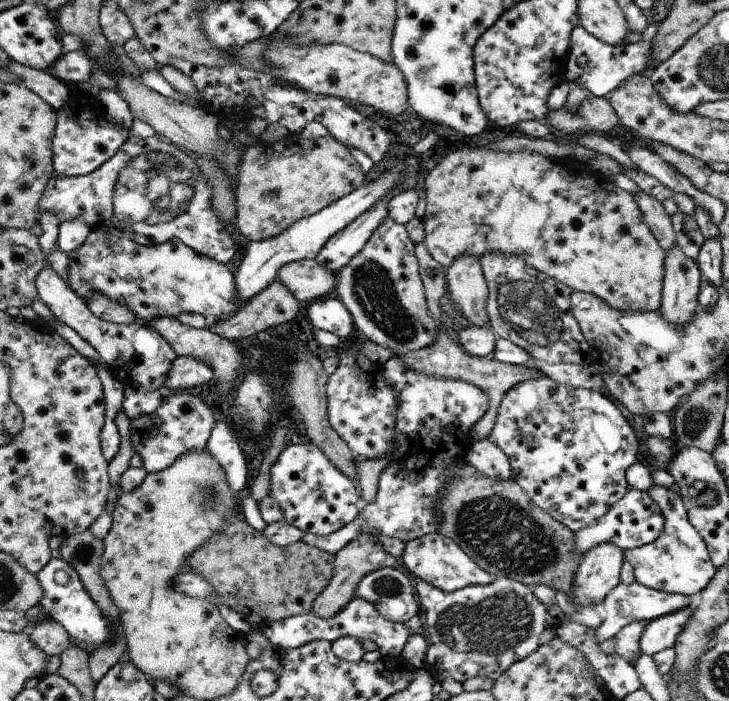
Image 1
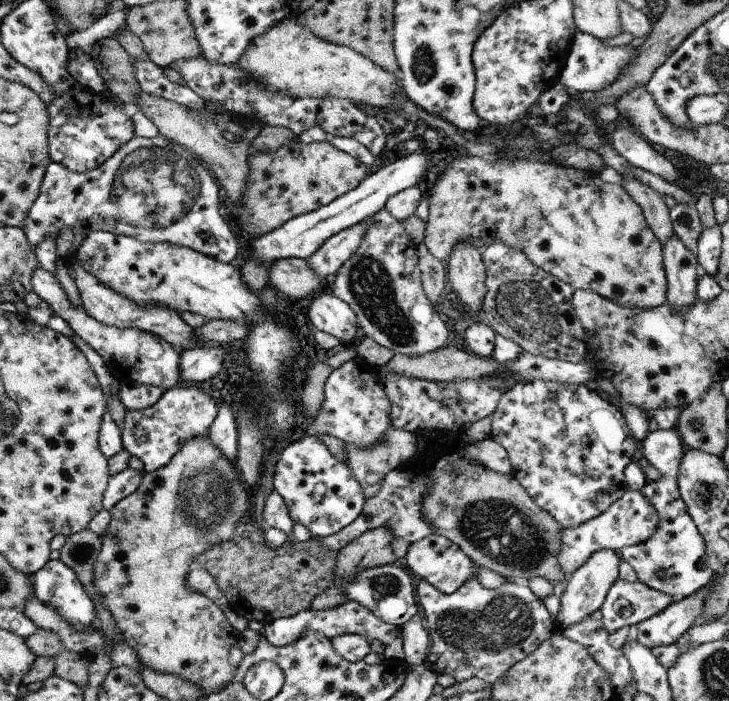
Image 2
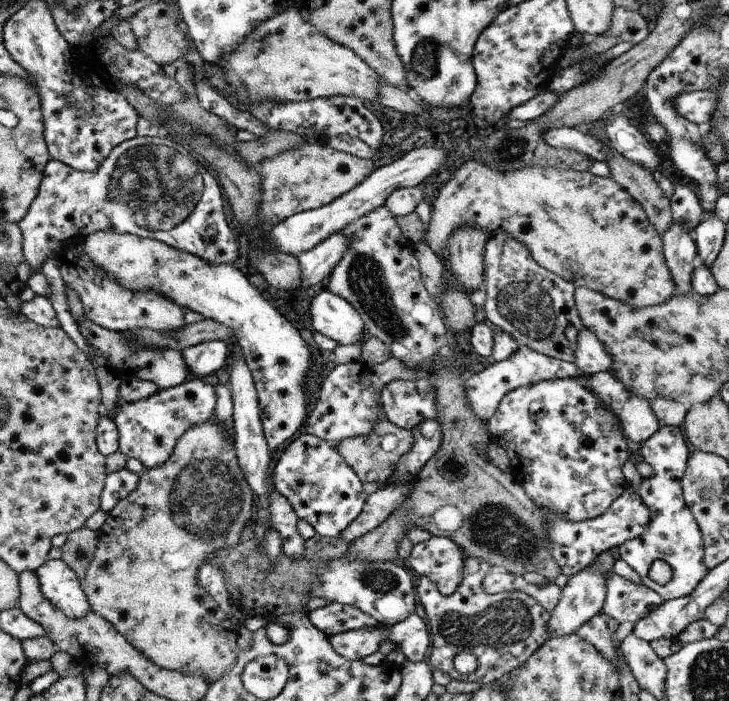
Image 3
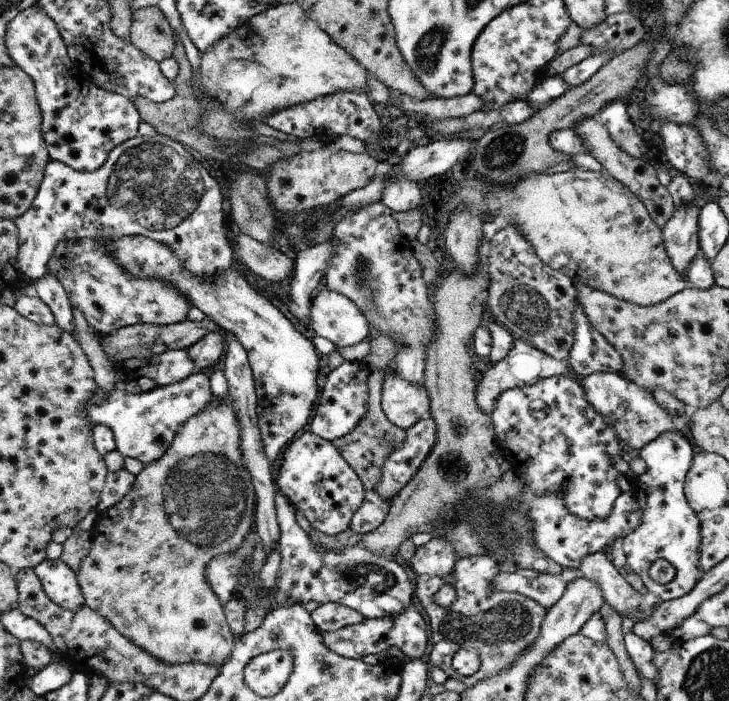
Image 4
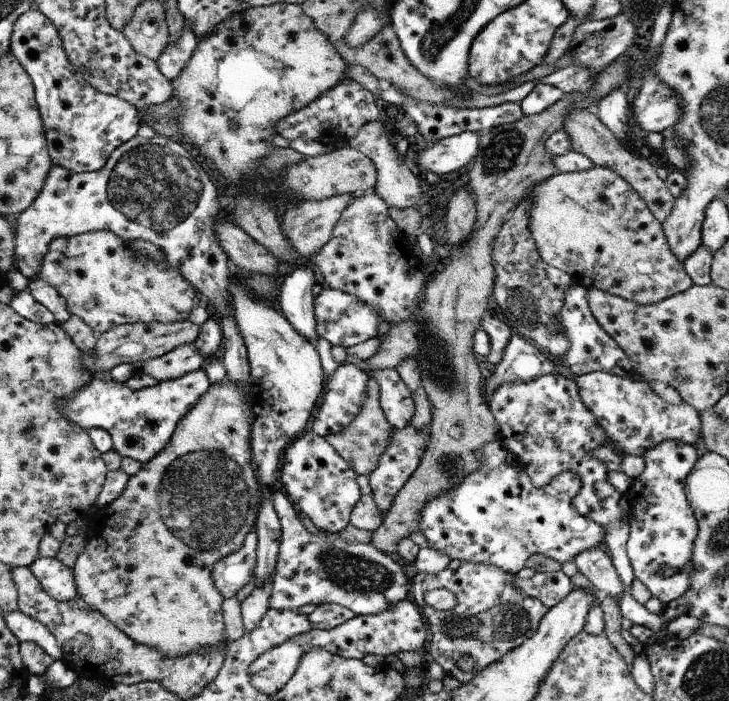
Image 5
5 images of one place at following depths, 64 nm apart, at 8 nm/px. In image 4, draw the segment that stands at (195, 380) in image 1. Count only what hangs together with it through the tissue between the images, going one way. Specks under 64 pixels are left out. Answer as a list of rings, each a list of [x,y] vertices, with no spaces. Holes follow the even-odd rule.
[[[208,332],[197,340],[187,351],[192,358],[196,372],[202,372],[204,368],[214,368],[222,363],[221,356],[224,354],[224,338],[222,332]]]

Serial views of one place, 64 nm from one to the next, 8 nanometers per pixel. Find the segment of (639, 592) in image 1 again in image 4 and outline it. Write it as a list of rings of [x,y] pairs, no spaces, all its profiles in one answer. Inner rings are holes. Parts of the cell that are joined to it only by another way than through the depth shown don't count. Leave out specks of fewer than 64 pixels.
[[[608,551],[582,558],[580,570],[582,576],[600,586],[605,604],[624,620],[635,623],[636,618],[645,619],[662,602],[660,596],[656,596],[650,590],[646,590],[646,594],[638,594],[614,566]]]

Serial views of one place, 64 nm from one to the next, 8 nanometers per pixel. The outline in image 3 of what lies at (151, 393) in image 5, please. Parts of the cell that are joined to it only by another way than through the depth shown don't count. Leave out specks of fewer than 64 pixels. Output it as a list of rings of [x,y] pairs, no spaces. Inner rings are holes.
[[[190,377],[182,384],[159,389],[154,396],[144,398],[140,402],[126,404],[118,399],[118,406],[112,410],[105,410],[116,428],[118,428],[118,448],[127,458],[138,458],[146,469],[156,468],[164,464],[174,452],[178,438],[192,426],[208,422],[215,418],[217,398],[215,390],[204,379]]]

